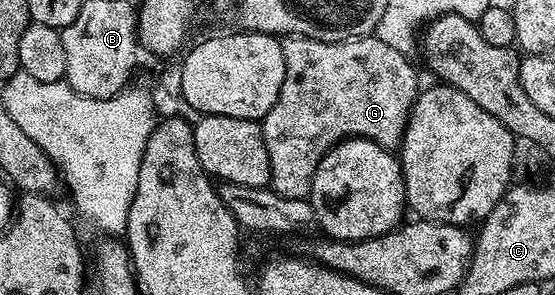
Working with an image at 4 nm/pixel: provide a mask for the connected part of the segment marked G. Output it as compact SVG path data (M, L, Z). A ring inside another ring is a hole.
M374 33L335 43L305 39L303 35L286 37L282 39L282 52L286 66L284 85L276 105L272 105L260 123L270 158L269 190L280 197L307 198L320 161L343 139L370 139L387 149L401 148L410 110L420 94L418 75L407 56L392 49L392 45L384 45L384 41L380 41Z

